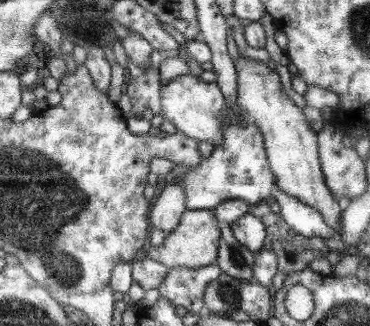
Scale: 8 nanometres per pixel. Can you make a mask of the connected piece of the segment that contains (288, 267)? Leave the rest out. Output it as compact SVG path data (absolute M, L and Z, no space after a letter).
M251 205L249 213L264 220L268 230L268 247L277 253L278 270L290 274L308 268L316 258L327 257L330 253L328 243L320 237L304 237L296 233L279 215L271 212L270 206Z

